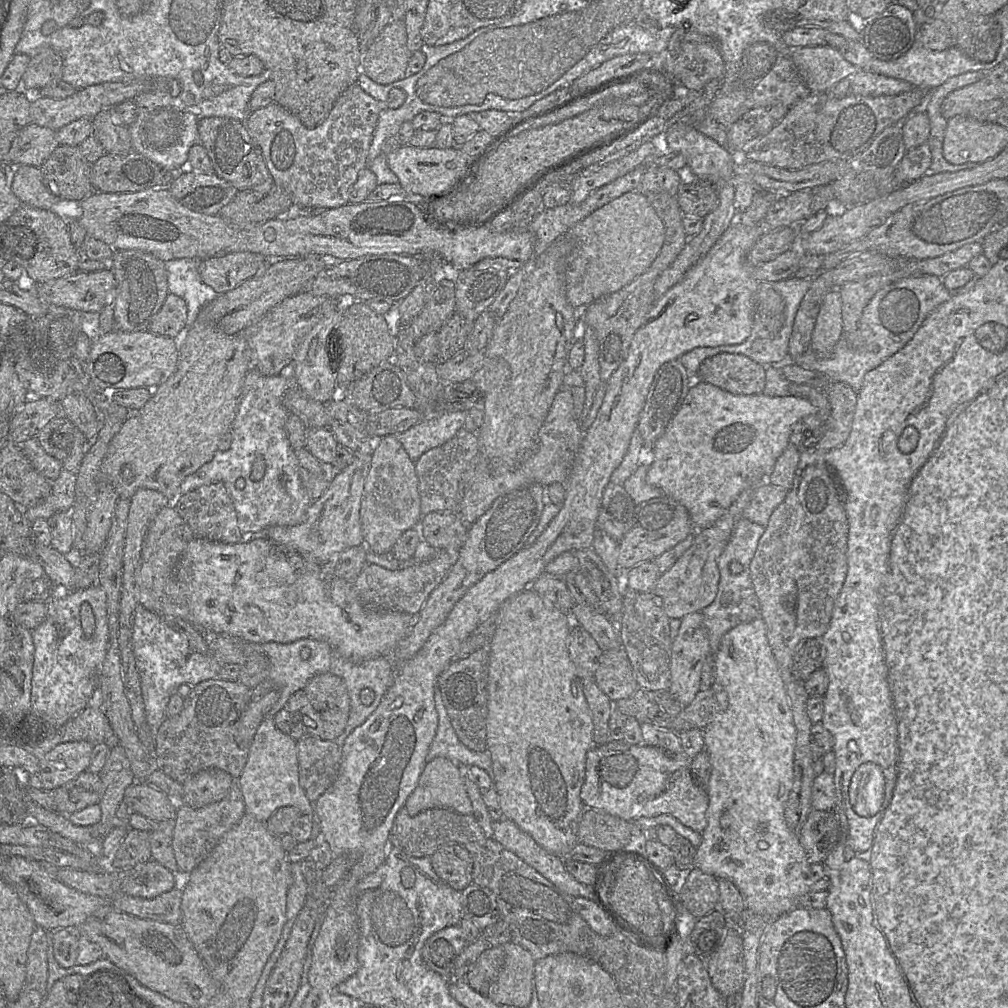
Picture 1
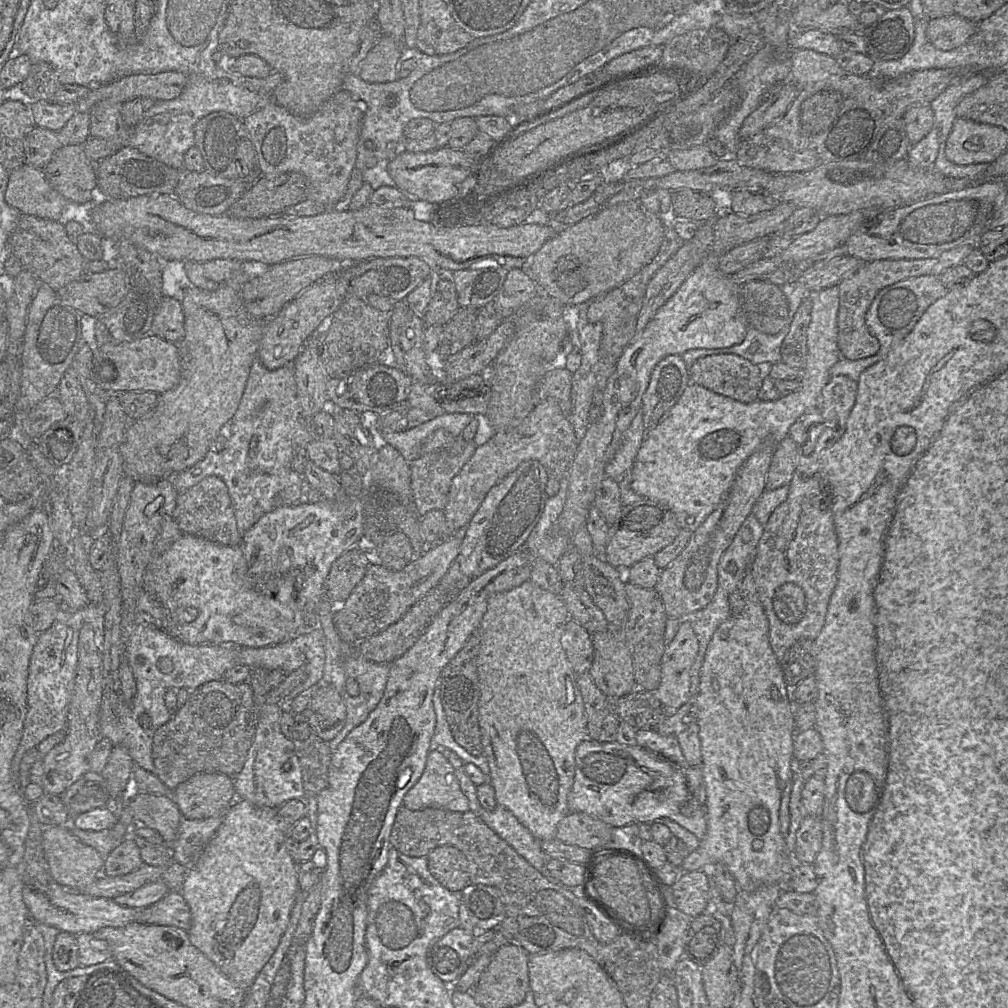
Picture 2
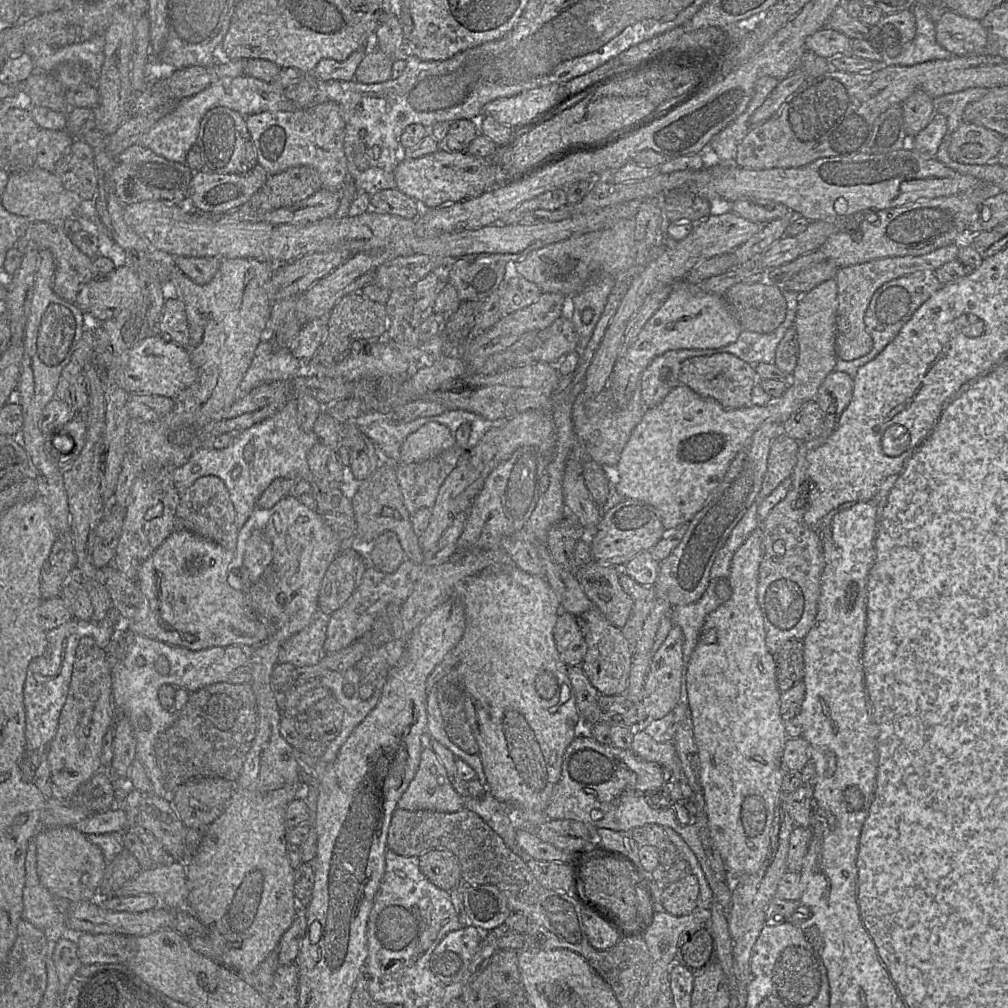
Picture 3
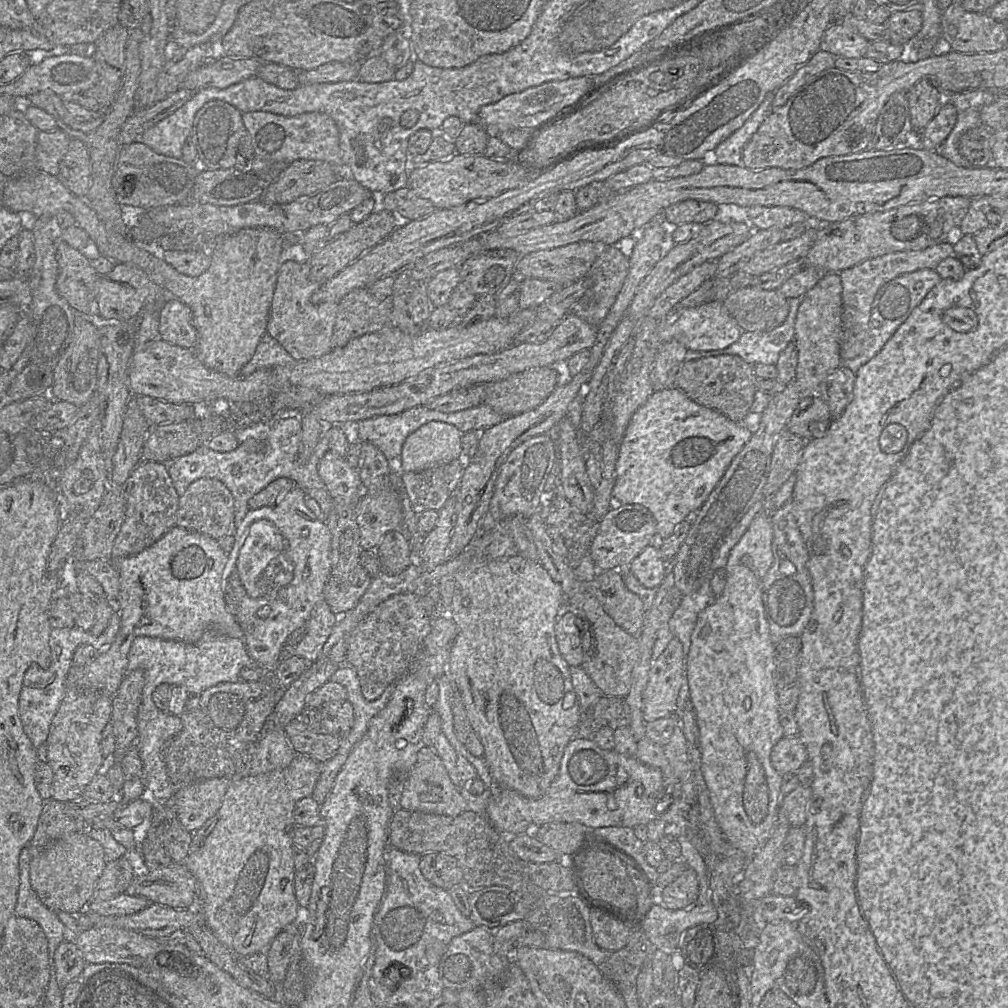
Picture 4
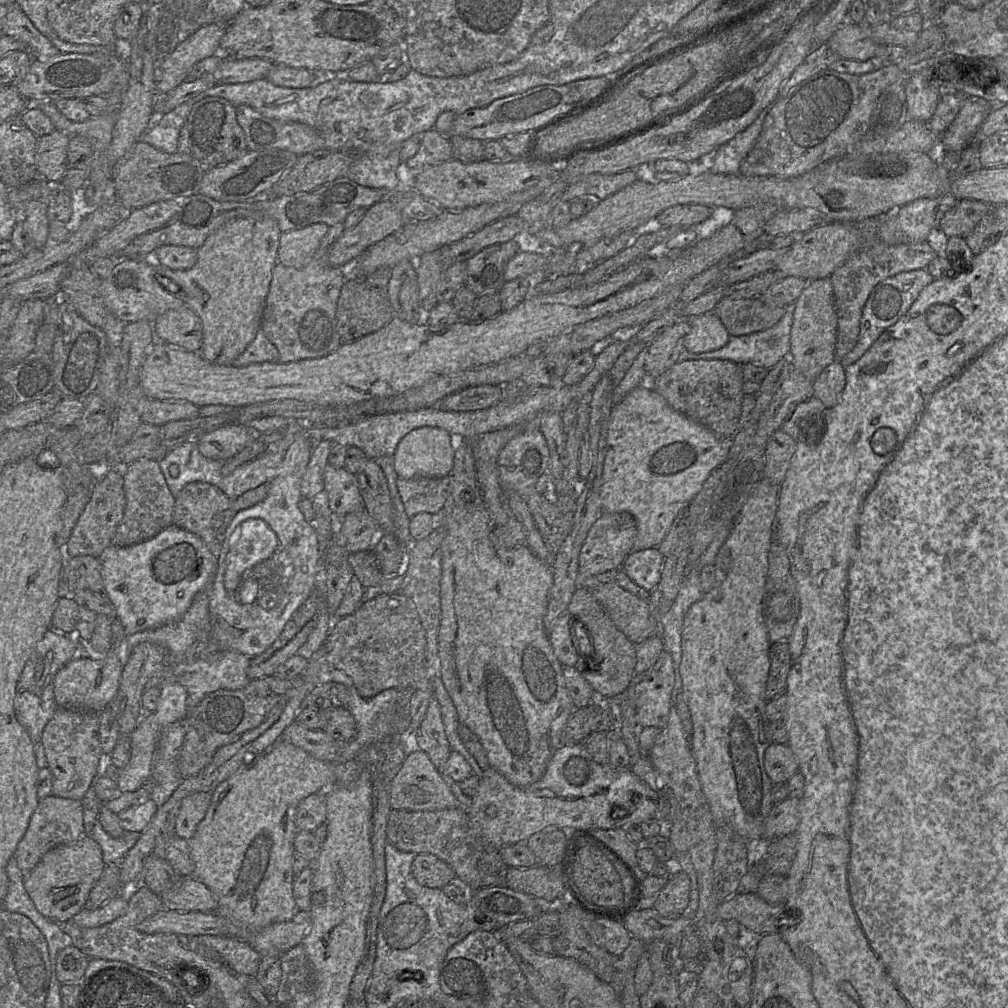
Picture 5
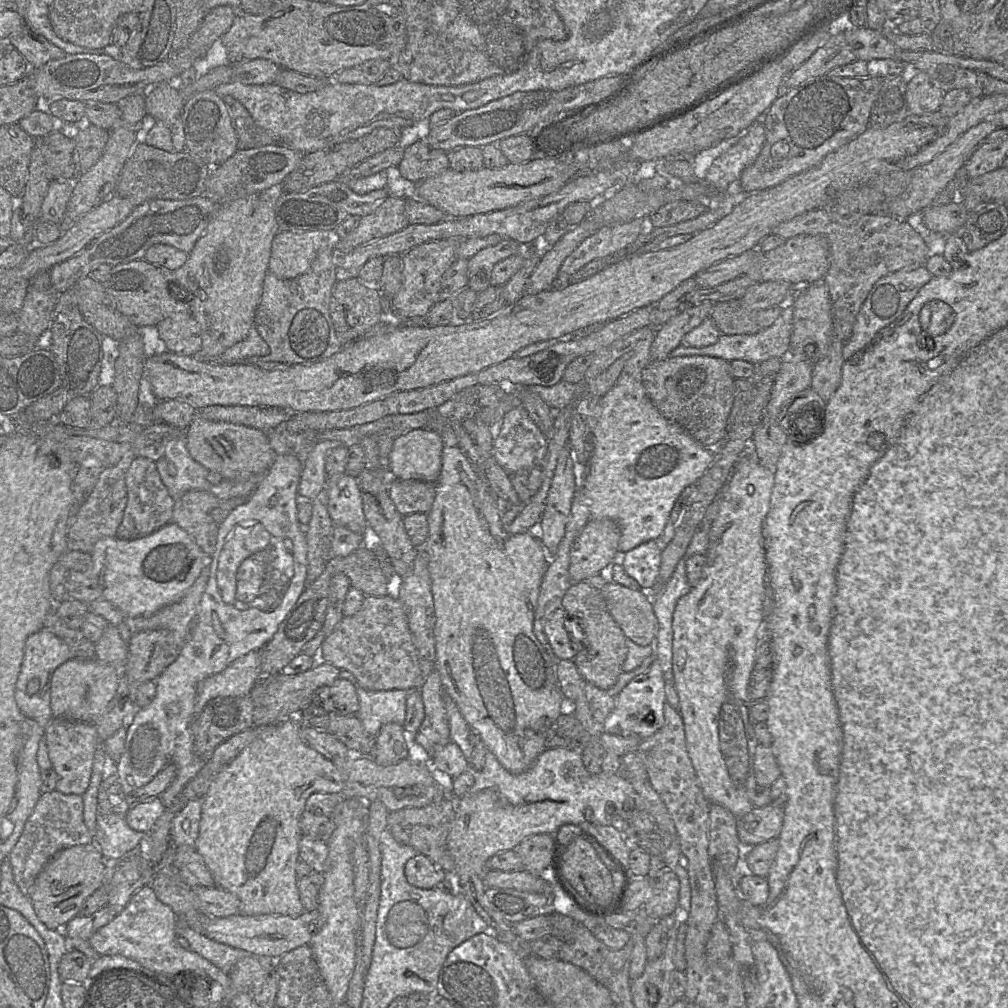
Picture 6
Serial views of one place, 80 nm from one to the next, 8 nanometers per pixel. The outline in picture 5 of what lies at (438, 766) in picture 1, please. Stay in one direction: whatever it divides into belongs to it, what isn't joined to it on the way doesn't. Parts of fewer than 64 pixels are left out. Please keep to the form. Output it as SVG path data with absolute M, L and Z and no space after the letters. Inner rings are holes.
M418 750L409 753L389 785L390 806L394 810L438 811L459 807L459 803L441 772L428 755Z

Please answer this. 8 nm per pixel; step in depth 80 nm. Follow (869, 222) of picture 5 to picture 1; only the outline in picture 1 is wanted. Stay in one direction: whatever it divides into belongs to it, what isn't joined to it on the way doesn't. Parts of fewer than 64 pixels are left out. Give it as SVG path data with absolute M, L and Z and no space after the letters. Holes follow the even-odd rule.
M981 242L966 244L944 255L918 261L918 273L943 277L948 272L967 266L975 256L983 253ZM874 274L863 280L849 281L838 289L842 299L842 335L855 351L866 350L860 330L860 320L865 306L882 287L893 283L889 276Z

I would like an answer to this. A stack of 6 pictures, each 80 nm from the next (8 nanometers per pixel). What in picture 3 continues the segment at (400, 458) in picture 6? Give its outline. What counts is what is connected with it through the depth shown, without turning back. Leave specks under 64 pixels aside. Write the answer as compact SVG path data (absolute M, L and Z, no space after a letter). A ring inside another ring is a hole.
M429 422L406 438L399 464L423 462L454 445L455 436L446 425Z

